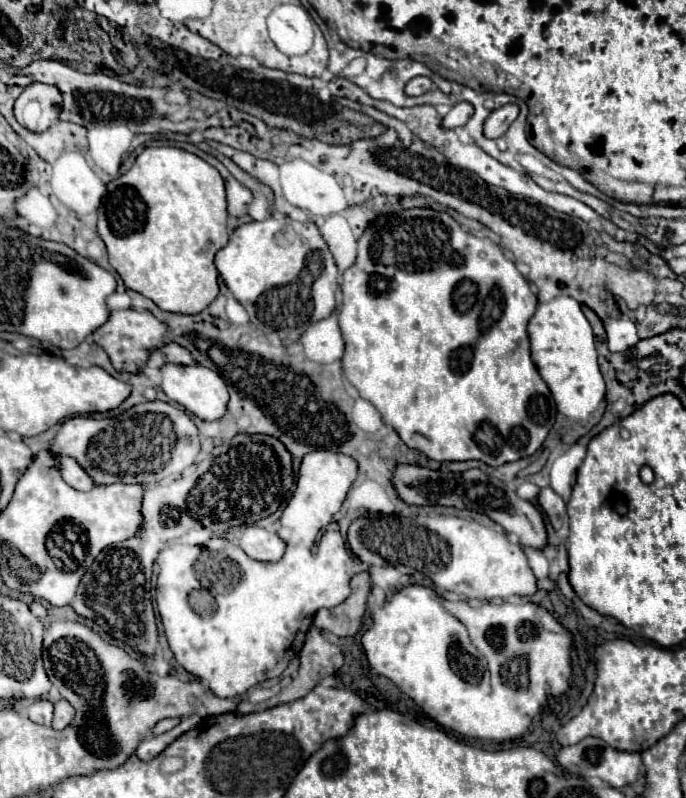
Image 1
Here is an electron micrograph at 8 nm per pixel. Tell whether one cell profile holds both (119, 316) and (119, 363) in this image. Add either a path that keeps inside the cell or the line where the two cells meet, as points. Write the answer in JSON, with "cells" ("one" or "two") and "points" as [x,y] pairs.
{"cells":"one","points":[[116,340]]}

